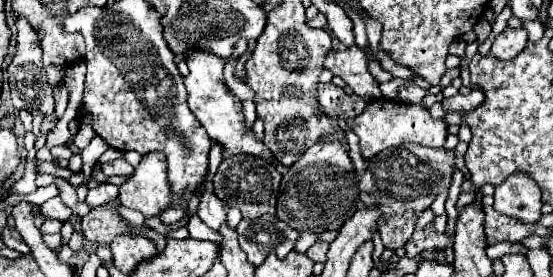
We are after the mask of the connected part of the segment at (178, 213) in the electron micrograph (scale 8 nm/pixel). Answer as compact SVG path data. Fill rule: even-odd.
M170 207L160 215L160 218L164 224L171 225L178 222L183 216L184 210L182 208Z

